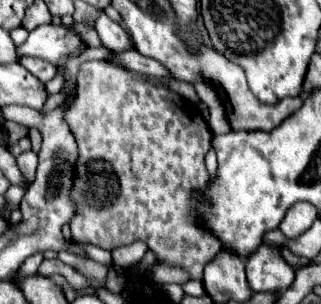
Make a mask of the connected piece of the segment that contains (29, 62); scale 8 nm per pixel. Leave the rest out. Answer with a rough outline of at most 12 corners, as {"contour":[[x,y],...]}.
{"contour":[[22,58],[22,64],[36,78],[50,82],[56,68],[50,62],[34,58]]}

